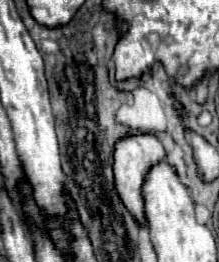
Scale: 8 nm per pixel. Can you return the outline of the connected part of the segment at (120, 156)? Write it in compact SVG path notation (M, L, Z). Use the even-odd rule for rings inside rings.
M139 134L139 136L129 136L129 138L123 138L117 142L117 148L115 148L115 164L113 164L113 170L115 170L115 188L117 188L117 194L121 196L125 208L131 212L131 216L137 220L137 224L141 226L149 226L147 224L147 218L145 218L145 200L143 200L143 182L147 178L147 172L165 160L165 150L161 146L161 142L151 136L151 134Z

